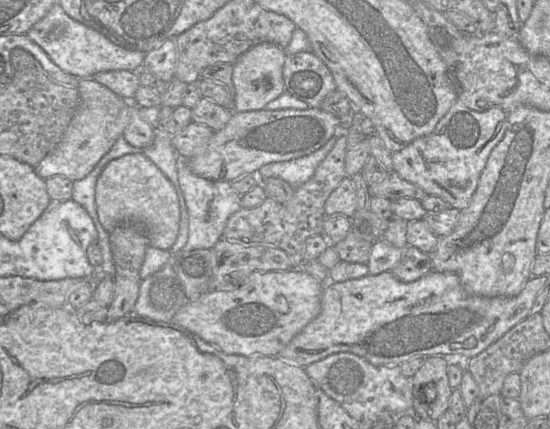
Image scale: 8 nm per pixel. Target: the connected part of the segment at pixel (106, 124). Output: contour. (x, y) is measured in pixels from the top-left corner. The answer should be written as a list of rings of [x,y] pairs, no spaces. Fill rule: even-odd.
[[[81,79],[77,89],[79,104],[77,110],[55,148],[35,167],[35,173],[43,178],[64,176],[77,181],[86,177],[123,135],[130,122],[129,102],[106,86],[91,79]]]

